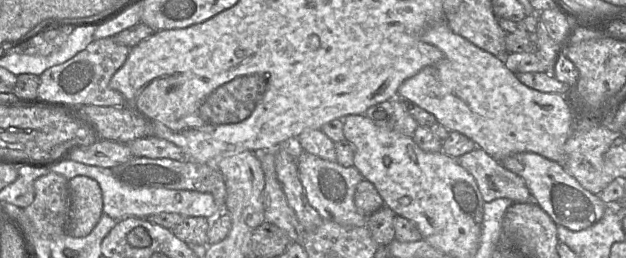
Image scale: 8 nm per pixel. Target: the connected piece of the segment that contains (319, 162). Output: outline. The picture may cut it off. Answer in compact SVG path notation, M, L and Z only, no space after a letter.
M302 151L297 157L297 167L307 199L323 220L331 220L348 227L367 225L368 217L358 211L354 202L356 186L363 180L363 176L354 166L344 167L338 162L330 162Z

